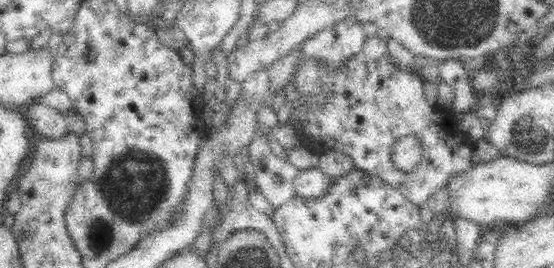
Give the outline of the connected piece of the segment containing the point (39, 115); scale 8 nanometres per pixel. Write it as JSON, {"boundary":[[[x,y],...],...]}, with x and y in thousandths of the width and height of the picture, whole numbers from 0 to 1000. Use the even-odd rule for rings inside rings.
{"boundary":[[[74,369],[58,373],[49,388],[43,433],[56,478],[94,515],[105,515],[125,478],[119,433],[76,381]]]}

